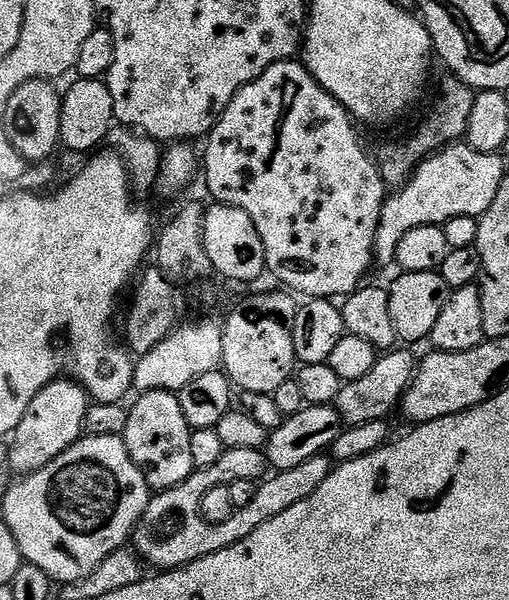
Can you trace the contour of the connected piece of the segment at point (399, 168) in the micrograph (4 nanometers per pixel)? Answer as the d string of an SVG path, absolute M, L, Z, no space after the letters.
M456 78L449 81L441 88L429 117L417 128L417 133L410 140L402 144L389 144L379 155L379 167L381 176L390 189L397 190L405 185L409 177L420 166L421 161L428 159L441 149L449 147L450 144L458 143L464 137L467 130L467 121L471 118L471 106L473 105L474 89L468 88L465 83Z

